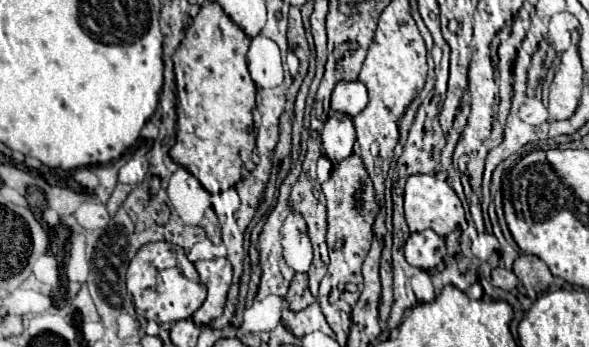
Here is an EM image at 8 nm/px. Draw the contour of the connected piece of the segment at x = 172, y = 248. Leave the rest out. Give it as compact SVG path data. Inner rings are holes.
M148 242L136 252L126 272L126 288L136 306L136 314L156 324L176 324L182 318L190 318L206 300L206 288L194 264L186 258L182 246L170 242Z

